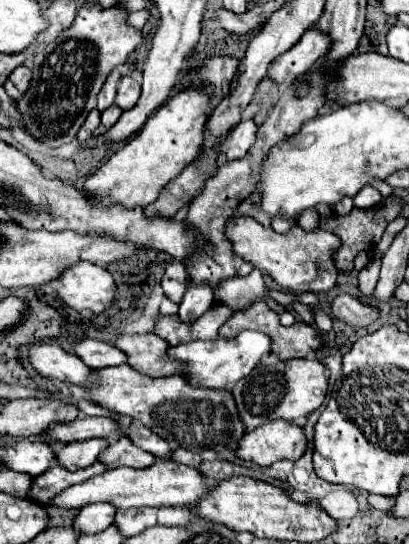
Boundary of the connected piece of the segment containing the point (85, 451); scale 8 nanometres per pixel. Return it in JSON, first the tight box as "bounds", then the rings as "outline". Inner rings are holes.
{"bounds":[57,438,109,470],"outline":[[[91,438],[91,440],[83,440],[83,442],[69,442],[65,444],[59,454],[57,454],[57,462],[63,464],[67,470],[81,470],[81,468],[89,468],[93,462],[97,462],[99,454],[109,446],[109,442],[105,438]]]}

